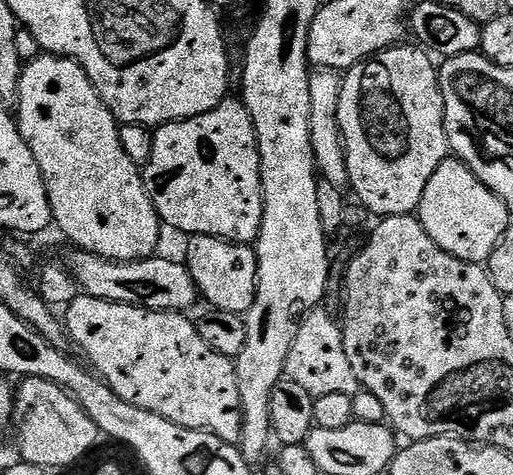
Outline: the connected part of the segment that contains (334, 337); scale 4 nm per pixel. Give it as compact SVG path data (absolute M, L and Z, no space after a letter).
M324 307L314 308L299 323L296 341L293 342L285 371L288 379L303 387L314 398L333 393L344 393L352 397L361 390L361 383L344 351L341 326Z

